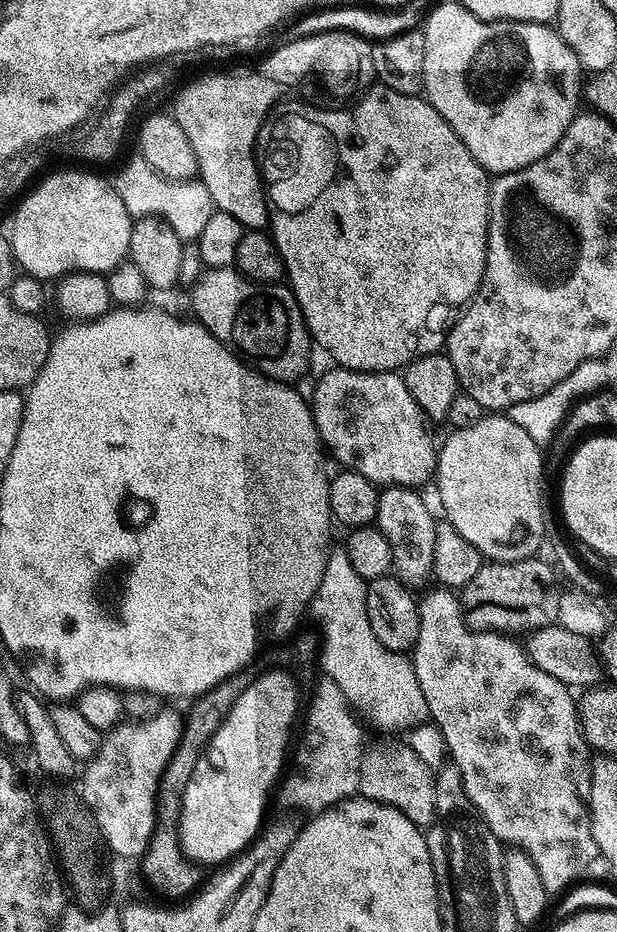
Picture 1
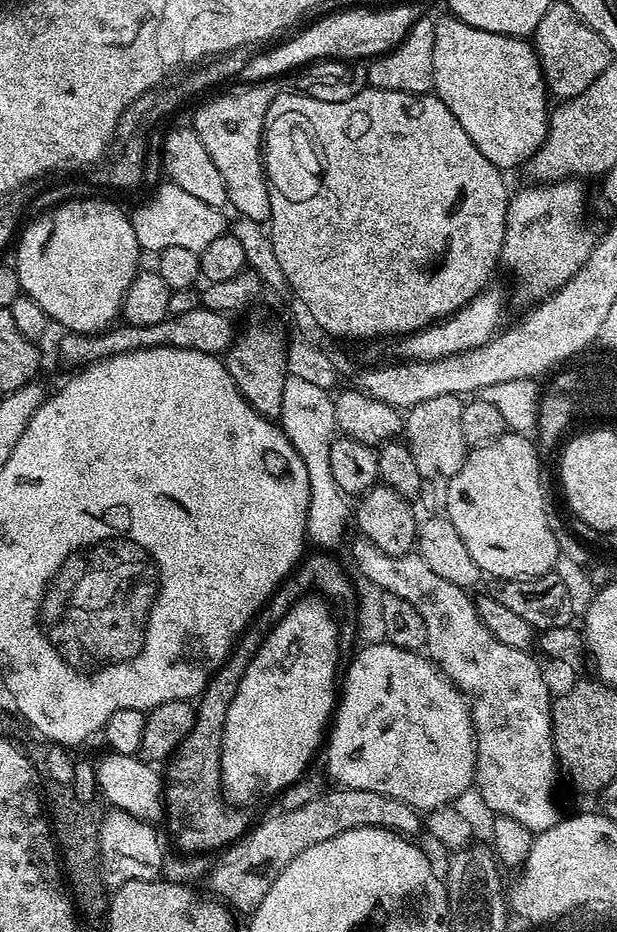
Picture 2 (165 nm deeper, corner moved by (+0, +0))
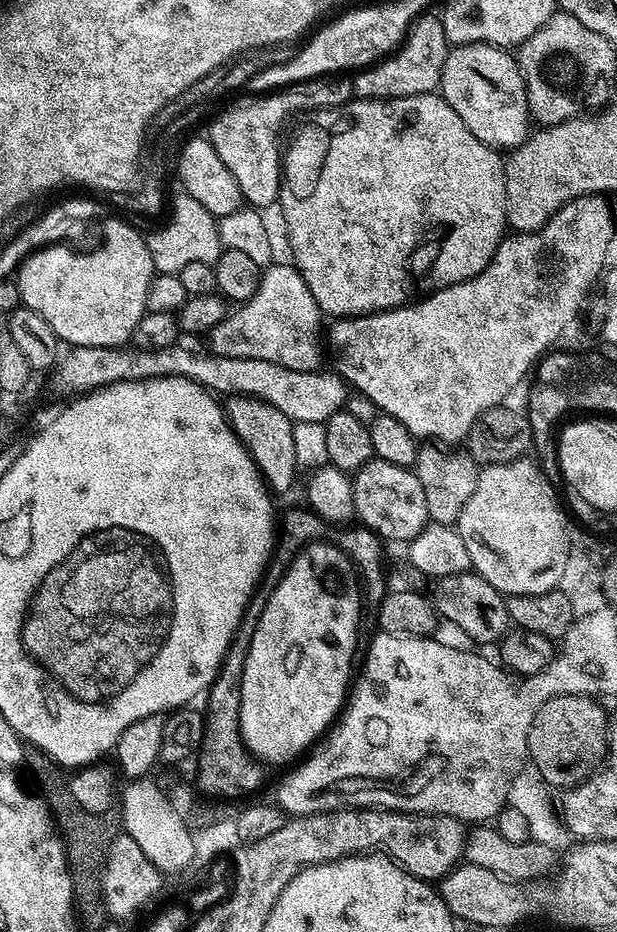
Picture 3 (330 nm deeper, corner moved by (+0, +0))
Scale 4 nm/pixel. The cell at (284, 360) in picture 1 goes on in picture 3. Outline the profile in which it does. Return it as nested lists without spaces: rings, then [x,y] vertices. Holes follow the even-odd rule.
[[[230,396],[226,400],[226,415],[234,434],[244,443],[244,449],[252,456],[252,461],[258,466],[265,484],[273,493],[288,492],[296,480],[298,465],[294,454],[294,423],[282,410],[274,410],[266,402],[253,396]]]

